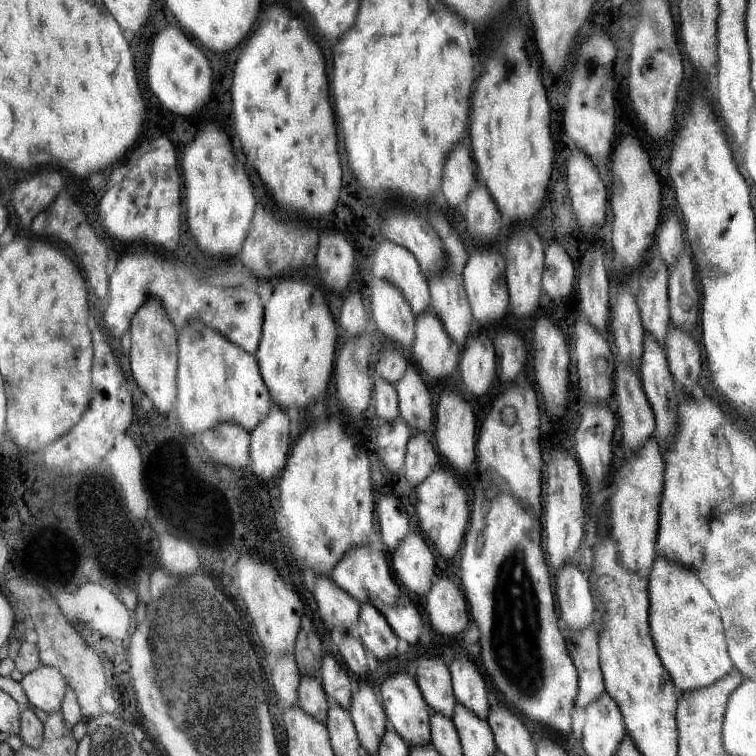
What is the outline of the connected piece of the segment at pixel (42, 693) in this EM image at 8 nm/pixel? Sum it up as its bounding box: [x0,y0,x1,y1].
[20,664,68,714]

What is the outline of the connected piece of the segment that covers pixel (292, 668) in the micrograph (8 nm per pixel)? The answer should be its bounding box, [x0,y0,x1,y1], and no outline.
[272,657,301,709]

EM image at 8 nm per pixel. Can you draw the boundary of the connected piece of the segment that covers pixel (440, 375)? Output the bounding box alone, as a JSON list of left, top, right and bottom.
[414,310,456,380]

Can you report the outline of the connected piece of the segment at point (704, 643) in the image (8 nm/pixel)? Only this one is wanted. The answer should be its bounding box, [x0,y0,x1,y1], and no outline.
[649,556,734,692]

